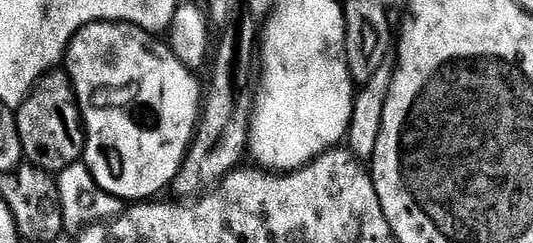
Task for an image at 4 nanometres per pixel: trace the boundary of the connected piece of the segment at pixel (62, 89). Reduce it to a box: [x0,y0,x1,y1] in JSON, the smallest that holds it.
[16,68,85,172]

